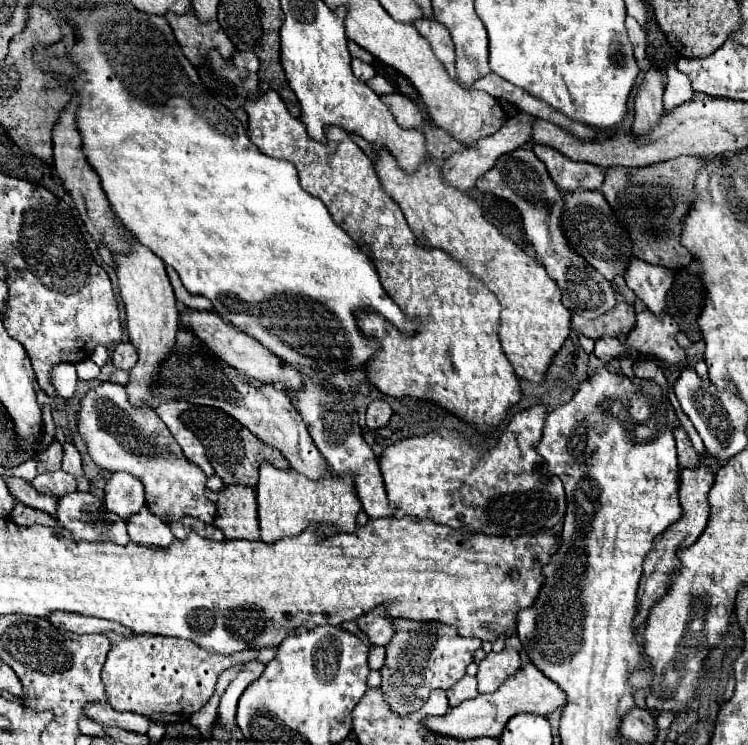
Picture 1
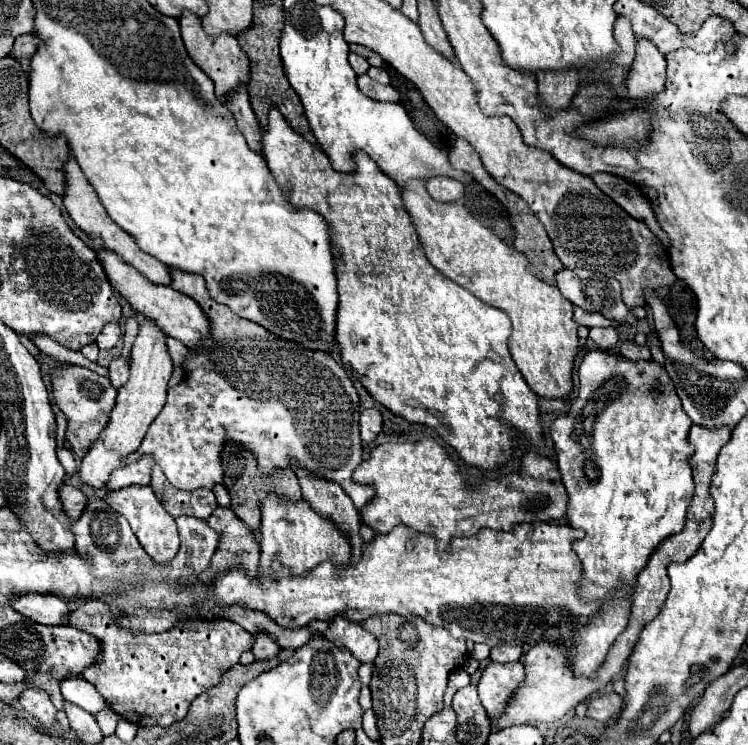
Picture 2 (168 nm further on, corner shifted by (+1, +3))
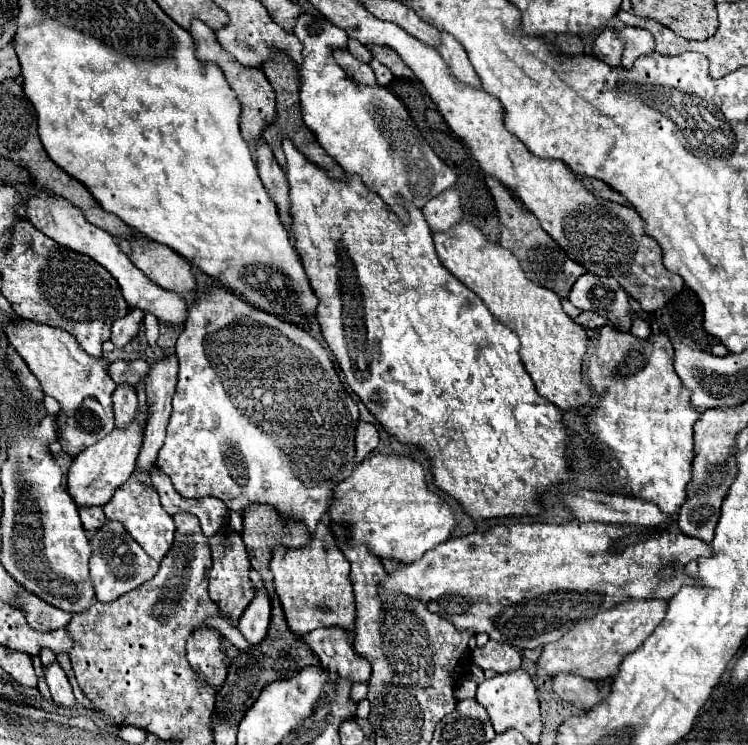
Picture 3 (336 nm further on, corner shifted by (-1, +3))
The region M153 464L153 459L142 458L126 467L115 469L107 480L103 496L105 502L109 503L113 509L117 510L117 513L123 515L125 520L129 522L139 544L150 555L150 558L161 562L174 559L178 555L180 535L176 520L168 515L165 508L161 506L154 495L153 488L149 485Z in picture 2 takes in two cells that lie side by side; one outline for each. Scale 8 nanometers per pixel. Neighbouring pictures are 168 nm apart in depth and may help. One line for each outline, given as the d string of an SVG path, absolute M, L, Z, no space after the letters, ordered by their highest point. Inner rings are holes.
M142 458L123 468L111 472L105 491L119 491L126 487L144 487L150 484L153 459Z
M150 485L144 487L131 486L119 491L105 491L103 493L105 502L109 503L117 513L123 515L129 522L133 533L137 536L139 544L145 552L157 561L174 559L180 549L180 535L176 526L176 520L168 515L165 508L161 506L159 500L154 495Z

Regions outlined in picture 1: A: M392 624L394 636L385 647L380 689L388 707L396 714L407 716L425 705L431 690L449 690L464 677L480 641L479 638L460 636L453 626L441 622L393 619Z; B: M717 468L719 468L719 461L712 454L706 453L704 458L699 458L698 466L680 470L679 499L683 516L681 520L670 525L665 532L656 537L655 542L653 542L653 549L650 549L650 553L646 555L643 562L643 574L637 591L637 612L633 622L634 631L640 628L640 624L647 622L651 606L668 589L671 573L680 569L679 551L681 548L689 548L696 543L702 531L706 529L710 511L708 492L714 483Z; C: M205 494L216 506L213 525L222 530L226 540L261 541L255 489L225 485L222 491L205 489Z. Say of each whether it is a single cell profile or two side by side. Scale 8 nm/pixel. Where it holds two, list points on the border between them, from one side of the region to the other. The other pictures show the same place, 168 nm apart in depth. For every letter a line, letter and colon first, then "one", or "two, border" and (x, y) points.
A: one
B: one
C: one

